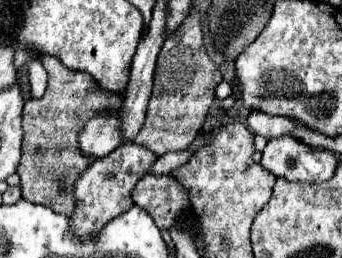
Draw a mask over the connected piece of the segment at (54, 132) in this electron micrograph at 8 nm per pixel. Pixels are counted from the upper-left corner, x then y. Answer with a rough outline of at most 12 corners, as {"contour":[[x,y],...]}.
{"contour":[[43,56],[47,90],[23,106],[25,200],[71,216],[91,160],[81,124],[117,104],[89,74]]}

